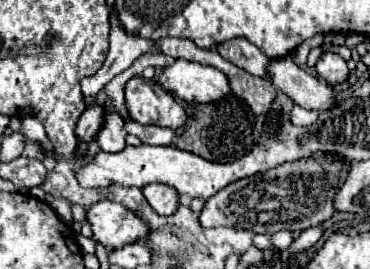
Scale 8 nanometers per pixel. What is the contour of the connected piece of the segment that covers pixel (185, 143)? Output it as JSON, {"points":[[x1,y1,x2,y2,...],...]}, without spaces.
{"points":[[228,95,226,99,220,99,218,103,208,103,208,105,182,103,180,99,178,103,184,107,188,121,186,121,186,129,174,141,176,149,190,151,208,161,226,163,226,161,236,161,238,157,246,155,254,147,254,137,252,137,254,113,236,95]]}

